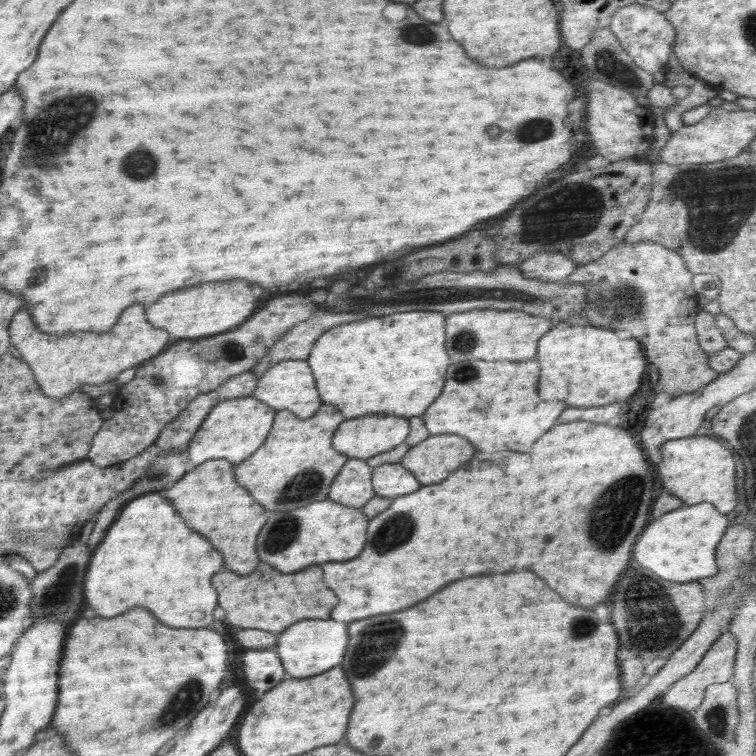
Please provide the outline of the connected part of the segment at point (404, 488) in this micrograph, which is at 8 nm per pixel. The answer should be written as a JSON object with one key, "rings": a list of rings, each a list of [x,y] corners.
{"rings":[[[400,463],[377,466],[371,479],[376,495],[389,499],[413,493],[421,487],[414,474]]]}

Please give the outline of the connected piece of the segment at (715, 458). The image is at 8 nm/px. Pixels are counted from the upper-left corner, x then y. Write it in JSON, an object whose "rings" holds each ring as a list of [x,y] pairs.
{"rings":[[[693,436],[662,444],[657,463],[662,488],[668,488],[670,494],[684,502],[684,506],[710,502],[720,514],[732,512],[738,504],[736,460],[721,441],[715,436]]]}

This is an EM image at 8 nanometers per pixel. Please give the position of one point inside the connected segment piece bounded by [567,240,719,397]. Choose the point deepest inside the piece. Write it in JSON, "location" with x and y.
{"location":[645,288]}

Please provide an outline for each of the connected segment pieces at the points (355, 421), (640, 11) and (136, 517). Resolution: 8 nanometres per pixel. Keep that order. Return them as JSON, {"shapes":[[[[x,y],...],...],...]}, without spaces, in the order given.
{"shapes":[[[[374,413],[361,417],[345,419],[338,426],[332,440],[334,450],[346,455],[350,459],[366,460],[406,441],[410,433],[408,418],[386,413]]],[[[638,3],[630,4],[612,16],[608,28],[638,67],[647,70],[652,76],[667,67],[670,54],[674,53],[676,32],[671,22],[666,20],[664,13]]],[[[163,491],[152,492],[142,495],[134,500],[131,500],[124,508],[121,509],[119,515],[115,521],[111,524],[111,527],[107,530],[107,534],[102,539],[102,542],[96,547],[89,560],[89,565],[87,568],[85,580],[84,580],[84,610],[88,608],[88,614],[90,614],[90,608],[98,614],[98,616],[104,616],[104,618],[112,618],[112,616],[118,616],[134,606],[144,606],[148,608],[150,612],[154,612],[154,616],[158,618],[159,621],[164,622],[168,626],[176,626],[176,628],[206,628],[210,625],[210,622],[214,620],[212,618],[212,612],[216,608],[216,590],[212,588],[210,580],[212,576],[222,568],[224,564],[224,558],[220,552],[216,552],[212,548],[212,544],[208,540],[204,540],[200,534],[196,534],[193,530],[190,530],[186,524],[184,524],[184,519],[177,512],[174,504],[169,501]]]]}

